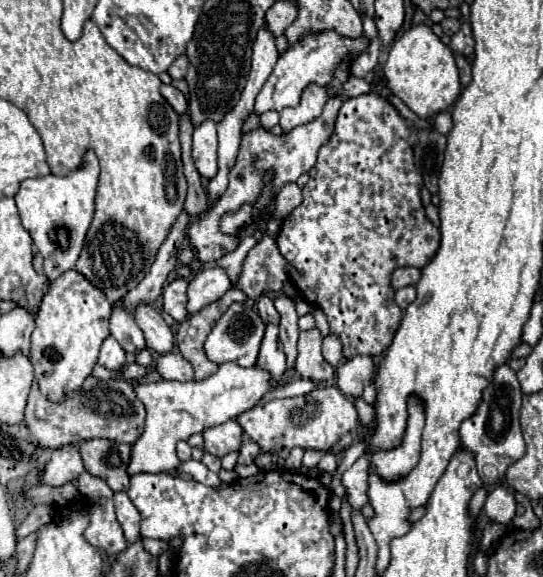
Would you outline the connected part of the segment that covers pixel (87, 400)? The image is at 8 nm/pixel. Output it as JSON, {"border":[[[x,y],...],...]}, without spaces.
{"border":[[[89,376],[85,380],[85,384],[79,388],[79,392],[71,392],[71,396],[65,396],[59,404],[49,400],[47,396],[43,396],[37,388],[37,384],[33,382],[31,386],[31,394],[27,398],[27,408],[25,408],[25,426],[29,430],[29,434],[33,436],[33,440],[37,442],[37,452],[29,456],[29,460],[37,460],[39,458],[39,450],[57,450],[63,448],[65,444],[73,444],[73,442],[81,442],[81,440],[89,440],[89,438],[109,438],[115,442],[127,442],[127,444],[135,444],[135,440],[141,436],[143,432],[143,422],[145,422],[145,406],[143,402],[135,396],[131,382],[123,380],[123,378],[111,378],[107,380],[99,380],[95,376]]]}

